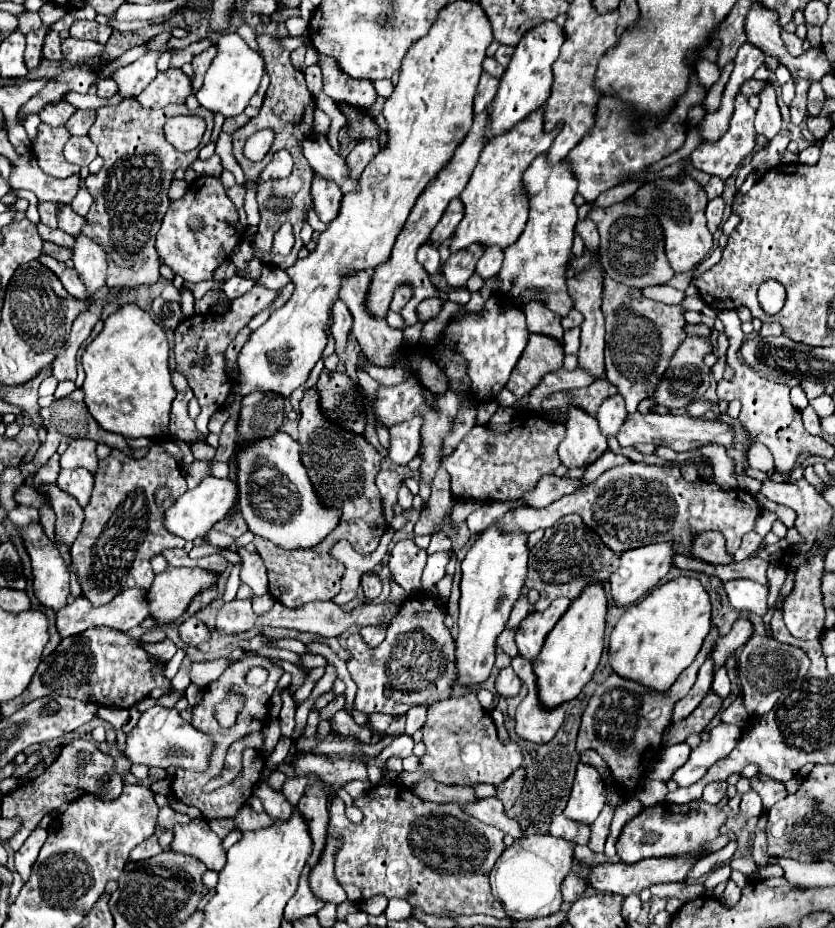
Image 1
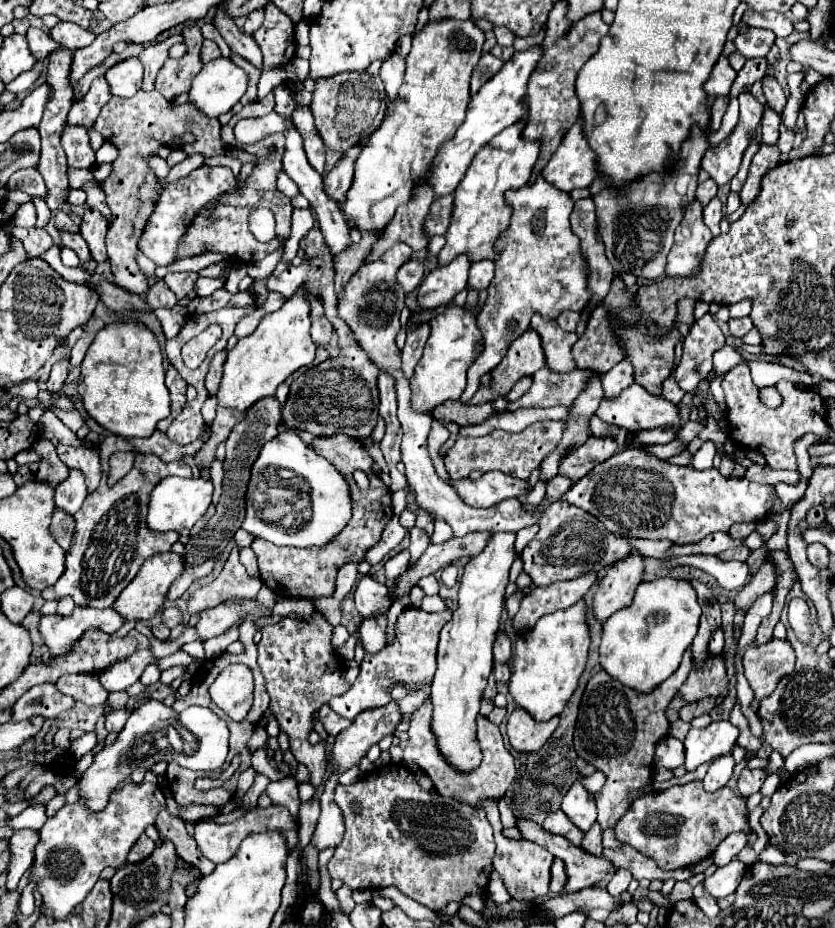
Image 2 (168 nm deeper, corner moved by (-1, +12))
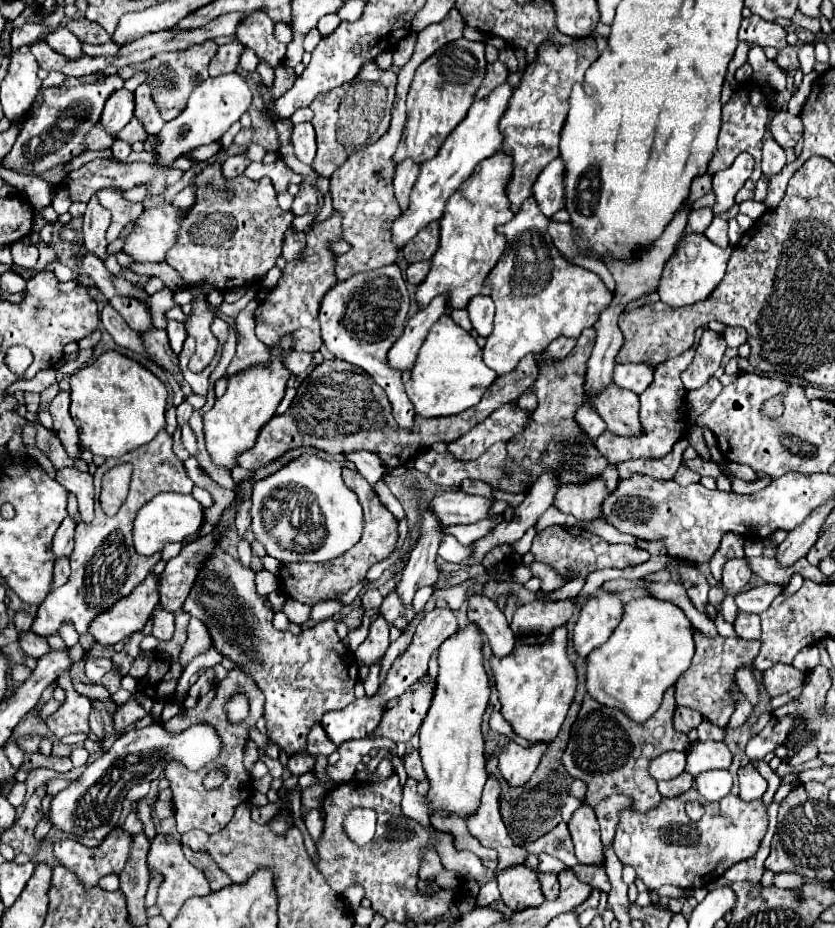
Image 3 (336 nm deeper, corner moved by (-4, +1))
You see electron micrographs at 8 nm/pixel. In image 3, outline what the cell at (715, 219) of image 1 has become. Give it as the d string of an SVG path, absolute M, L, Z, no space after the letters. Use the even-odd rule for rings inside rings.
M713 217L713 223L707 227L705 231L705 237L709 241L713 241L715 245L719 247L727 247L729 245L729 235L727 235L727 221L721 219L721 217Z

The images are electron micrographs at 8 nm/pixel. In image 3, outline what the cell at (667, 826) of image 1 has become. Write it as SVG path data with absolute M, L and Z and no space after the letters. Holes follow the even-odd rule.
M691 787L679 797L661 799L661 803L647 813L639 813L631 807L623 809L615 827L613 851L623 865L631 865L635 869L635 877L651 891L663 885L699 889L719 879L735 863L753 857L767 833L767 823L767 807L761 799L743 801L729 793L721 801L709 803L701 799L697 789ZM691 799L701 801L705 807L705 815L699 821L691 821L685 813L685 803Z

